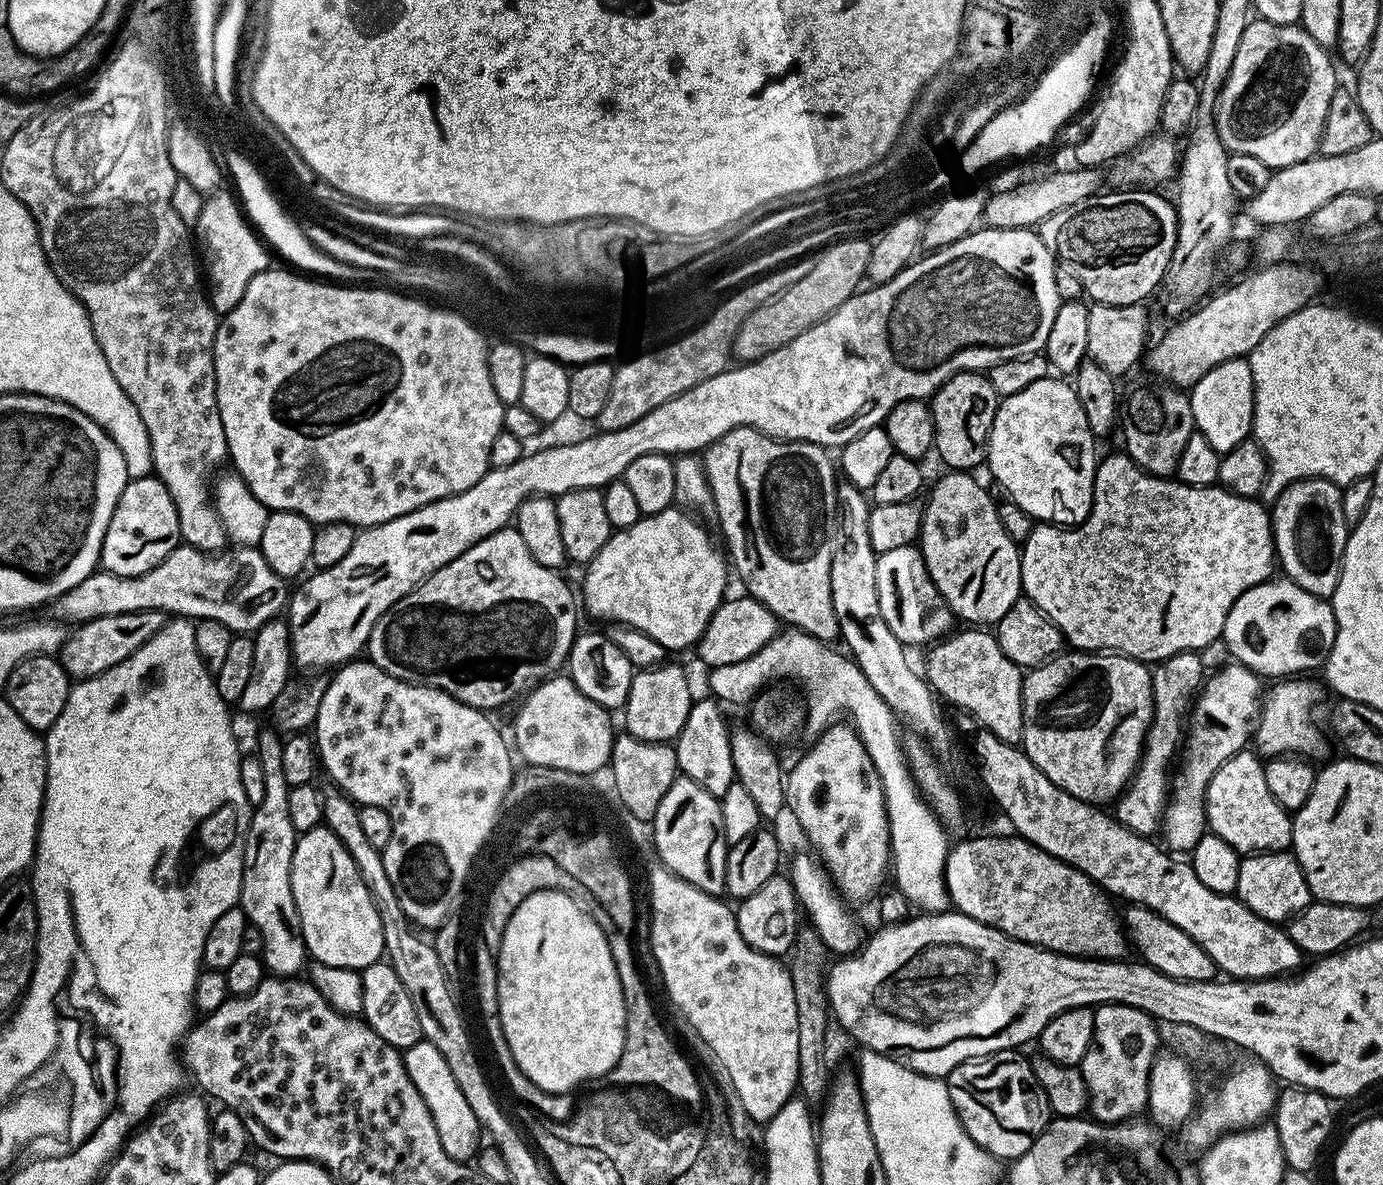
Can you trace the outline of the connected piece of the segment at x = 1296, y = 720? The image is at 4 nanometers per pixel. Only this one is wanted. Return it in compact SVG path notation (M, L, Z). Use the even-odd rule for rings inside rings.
M1284 678L1273 684L1276 685L1265 694L1264 705L1258 711L1258 723L1254 729L1255 751L1264 758L1290 755L1313 758L1322 755L1328 744L1312 717L1312 711L1320 700L1321 685L1311 684L1308 678Z

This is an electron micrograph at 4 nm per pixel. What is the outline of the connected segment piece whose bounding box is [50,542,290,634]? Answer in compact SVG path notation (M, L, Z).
M182 542L174 550L170 550L170 554L166 554L166 558L158 562L158 566L146 570L146 574L119 576L103 570L92 572L90 578L74 586L74 590L68 590L66 594L52 601L50 616L57 622L76 626L86 620L106 618L106 614L158 610L176 618L222 622L222 626L226 626L234 634L255 634L264 623L277 619L285 611L289 599L289 581L283 580L278 574L274 574L274 570L270 570L270 562L262 558L259 547L232 546L222 552L210 553L191 548L189 544Z

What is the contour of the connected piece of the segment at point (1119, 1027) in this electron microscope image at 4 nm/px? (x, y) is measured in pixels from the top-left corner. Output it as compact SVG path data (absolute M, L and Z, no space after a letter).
M1101 1004L1095 1009L1095 1014L1092 1045L1078 1065L1088 1087L1088 1108L1099 1123L1128 1122L1131 1121L1128 1120L1131 1116L1136 1116L1139 1112L1143 1113L1148 1103L1148 1075L1152 1069L1153 1058L1162 1048L1160 1032L1156 1029L1159 1027L1157 1021L1153 1020L1148 1013L1125 1004Z

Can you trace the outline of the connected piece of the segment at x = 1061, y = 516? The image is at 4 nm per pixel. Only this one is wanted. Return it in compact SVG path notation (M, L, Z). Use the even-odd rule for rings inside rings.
M1051 375L1043 376L1038 382L1026 386L1026 390L1018 390L1018 394L1010 394L1001 399L994 414L994 426L990 426L986 468L992 471L993 478L1008 491L1005 492L1007 499L1022 506L1022 510L1026 510L1033 521L1075 526L1082 523L1092 511L1098 440L1087 425L1086 413L1075 387L1069 381L1068 384L1064 381L1067 379L1052 379Z

